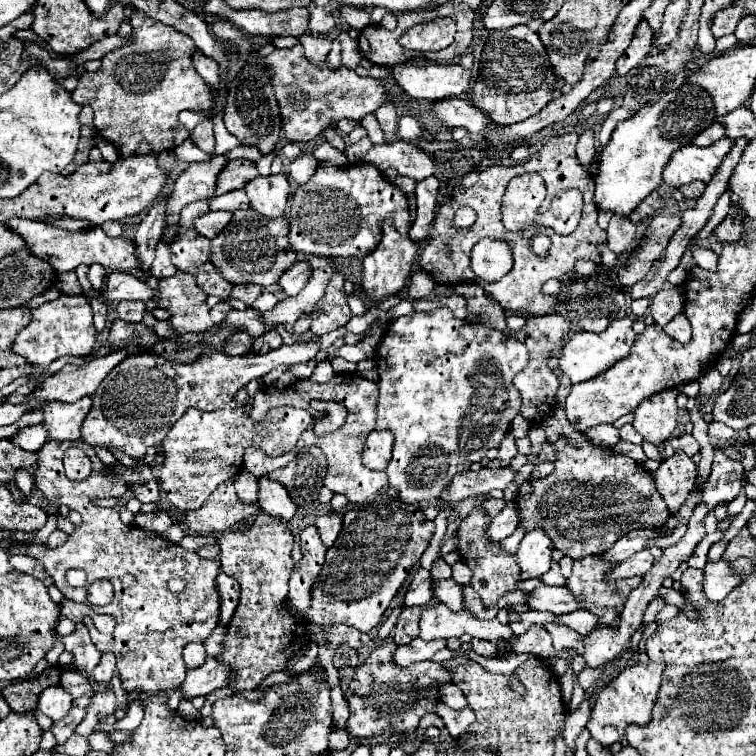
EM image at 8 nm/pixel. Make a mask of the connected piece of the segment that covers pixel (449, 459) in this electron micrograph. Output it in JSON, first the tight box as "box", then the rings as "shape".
{"box":[376,307,528,503],"shape":[[[438,307],[430,313],[412,313],[394,319],[378,347],[378,355],[382,357],[376,357],[380,371],[376,429],[388,429],[396,437],[392,461],[386,469],[390,485],[400,491],[404,503],[436,503],[454,473],[462,473],[472,463],[482,461],[486,451],[498,447],[508,433],[522,403],[512,379],[528,365],[528,349],[516,337],[456,319],[448,307]]]}

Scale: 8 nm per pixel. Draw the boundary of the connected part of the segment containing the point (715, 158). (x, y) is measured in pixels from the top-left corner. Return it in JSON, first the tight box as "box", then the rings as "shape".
{"box":[664,137,734,187],"shape":[[[724,137],[710,147],[694,147],[686,145],[678,149],[670,163],[664,169],[664,183],[670,187],[678,187],[692,181],[710,181],[714,173],[718,171],[718,165],[722,165],[722,157],[734,147],[734,141]]]}

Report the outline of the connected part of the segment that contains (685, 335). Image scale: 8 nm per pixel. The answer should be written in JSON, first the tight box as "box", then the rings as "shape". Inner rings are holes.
{"box":[664,313,692,343],"shape":[[[680,313],[664,327],[664,333],[668,333],[672,339],[676,339],[680,343],[686,343],[692,337],[692,327],[690,327],[690,321],[686,319],[686,315]]]}

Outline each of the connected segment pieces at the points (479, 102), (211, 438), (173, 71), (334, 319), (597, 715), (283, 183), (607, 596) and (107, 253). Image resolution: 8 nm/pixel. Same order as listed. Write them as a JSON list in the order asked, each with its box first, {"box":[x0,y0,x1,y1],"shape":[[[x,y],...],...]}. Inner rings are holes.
[{"box":[472,25,556,125],"shape":[[[526,25],[504,31],[490,31],[482,49],[480,77],[472,85],[472,105],[482,109],[496,125],[514,125],[546,107],[554,97],[556,75],[550,67],[548,53],[540,37]]]},{"box":[160,401,314,509],"shape":[[[230,401],[216,411],[198,411],[188,409],[170,429],[166,441],[162,443],[162,469],[160,485],[166,493],[166,499],[182,509],[198,509],[208,495],[226,479],[234,477],[242,469],[242,457],[248,447],[262,447],[266,455],[284,455],[294,449],[298,437],[314,421],[308,411],[296,407],[274,407],[268,411],[266,419],[252,421],[246,413],[246,405]]]},{"box":[71,9,216,157],"shape":[[[138,9],[132,11],[130,25],[132,43],[110,51],[102,59],[100,71],[84,73],[76,91],[71,92],[76,103],[92,105],[98,133],[114,143],[120,157],[130,157],[142,141],[148,141],[154,147],[154,153],[176,149],[190,135],[178,121],[178,113],[210,111],[216,105],[210,85],[192,65],[192,55],[198,47],[186,33],[146,17]]]},{"box":[310,271,352,337],"shape":[[[338,271],[330,279],[330,285],[326,287],[324,297],[316,303],[316,307],[312,311],[310,331],[320,337],[324,333],[330,333],[334,329],[344,327],[352,319],[352,313],[350,313],[346,299],[348,299],[348,295],[344,291],[344,273]]]},{"box":[586,663,664,747],"shape":[[[638,663],[638,665],[626,667],[610,685],[606,685],[600,691],[596,705],[590,713],[590,721],[586,725],[598,743],[602,743],[604,747],[610,747],[612,743],[624,737],[624,731],[628,725],[648,725],[650,723],[650,713],[656,703],[662,671],[664,671],[664,663],[646,663],[646,665]]]},{"box":[244,175,290,217],"shape":[[[268,175],[254,177],[244,191],[250,197],[250,205],[262,213],[264,217],[280,217],[284,215],[286,201],[290,197],[290,185],[286,175]]]},{"box":[566,555,642,627],"shape":[[[590,555],[584,559],[574,561],[572,575],[568,577],[566,587],[574,593],[574,597],[582,599],[582,609],[598,615],[598,625],[612,627],[618,625],[618,613],[622,611],[622,605],[632,589],[636,589],[642,581],[642,577],[632,577],[632,579],[622,579],[622,581],[606,581],[606,573],[610,573],[614,565],[606,565],[600,555]]]},{"box":[6,217,140,273],"shape":[[[18,217],[10,219],[6,227],[14,229],[14,233],[18,233],[26,241],[28,251],[32,255],[48,261],[56,273],[74,271],[76,265],[80,265],[80,263],[86,263],[86,265],[100,263],[114,271],[140,269],[140,261],[136,257],[136,245],[122,237],[108,237],[100,227],[94,227],[88,231],[64,231],[64,229],[46,225],[42,221],[30,221],[30,219],[18,219]]]}]

